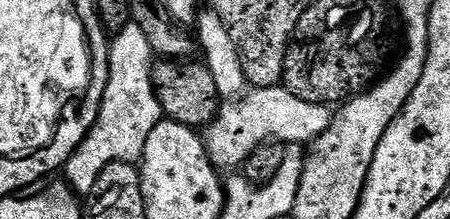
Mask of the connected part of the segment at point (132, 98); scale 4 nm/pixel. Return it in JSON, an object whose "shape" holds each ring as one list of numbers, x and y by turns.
{"shape":[[133,20,126,23,123,30,117,31,113,35,110,43,110,75,108,76,108,88,104,88,104,100,100,104,100,116,96,124,88,132,88,136,76,148,76,152,66,161,64,167,65,181,79,195,89,196,100,172,108,168,108,164,113,162,137,163,144,152,144,144,148,144,148,136,152,136,152,128,156,128,158,123,163,121,164,115,162,105,156,92,154,91,154,63,156,55,148,44,142,29]]}

